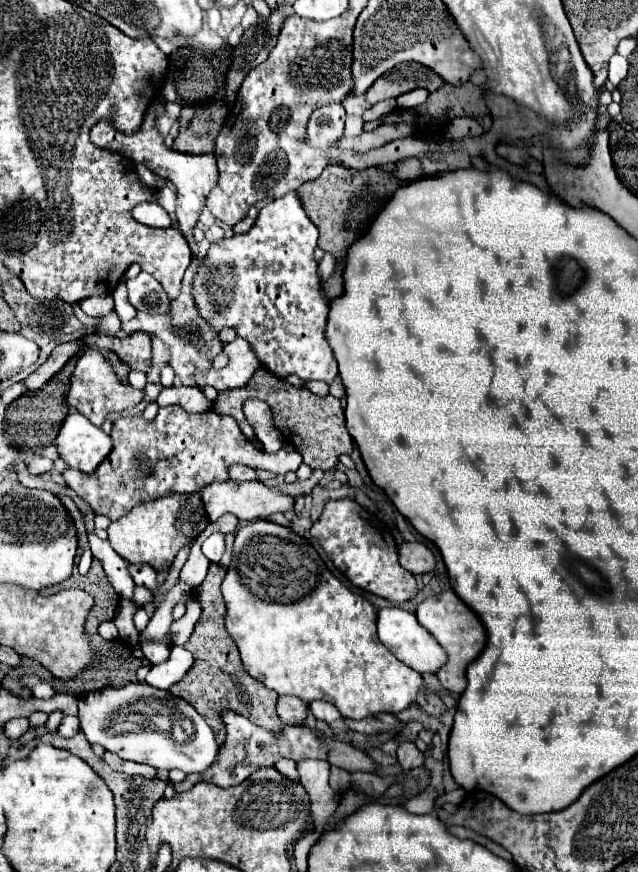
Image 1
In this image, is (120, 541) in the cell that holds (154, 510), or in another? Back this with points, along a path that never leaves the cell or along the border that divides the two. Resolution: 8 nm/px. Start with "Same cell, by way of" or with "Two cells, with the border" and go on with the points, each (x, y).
Same cell, by way of (136, 525)

